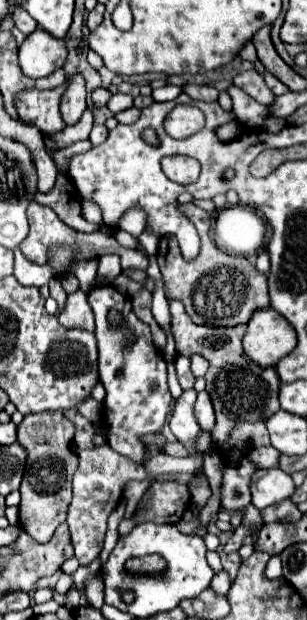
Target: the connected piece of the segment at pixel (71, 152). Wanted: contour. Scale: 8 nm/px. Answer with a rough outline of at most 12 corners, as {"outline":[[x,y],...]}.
{"outline":[[88,140],[70,148],[48,148],[62,174],[68,174],[68,162],[76,154],[92,148]]}

